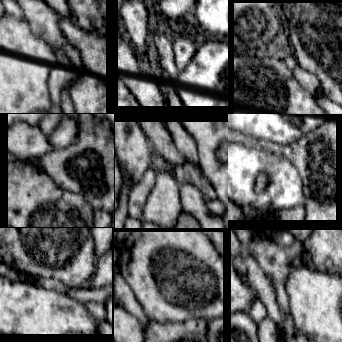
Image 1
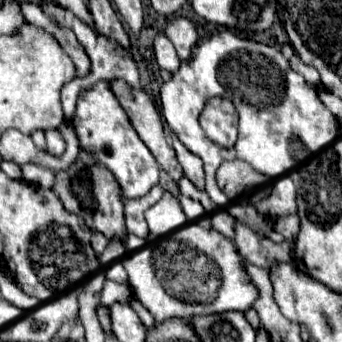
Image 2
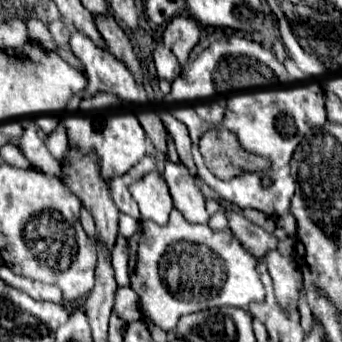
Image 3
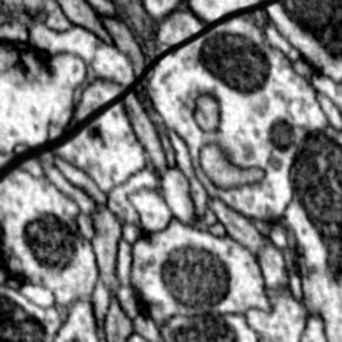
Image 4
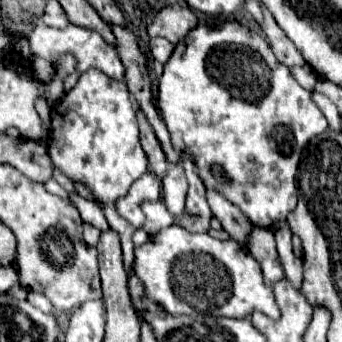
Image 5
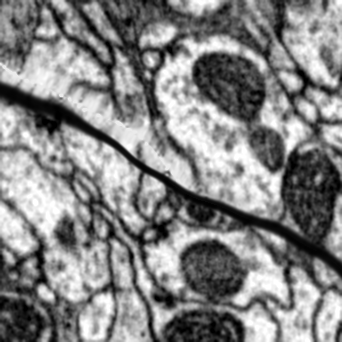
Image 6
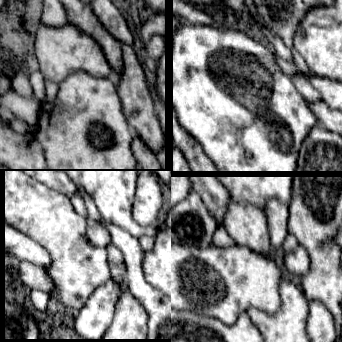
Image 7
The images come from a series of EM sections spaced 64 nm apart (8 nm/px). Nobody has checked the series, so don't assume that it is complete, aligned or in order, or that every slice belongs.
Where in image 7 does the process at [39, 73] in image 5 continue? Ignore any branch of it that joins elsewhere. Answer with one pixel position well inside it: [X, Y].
[37, 79]

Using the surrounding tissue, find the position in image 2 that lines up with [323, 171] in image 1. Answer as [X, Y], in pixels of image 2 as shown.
[322, 183]

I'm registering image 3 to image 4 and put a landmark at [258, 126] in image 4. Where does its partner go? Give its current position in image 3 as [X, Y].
[258, 117]

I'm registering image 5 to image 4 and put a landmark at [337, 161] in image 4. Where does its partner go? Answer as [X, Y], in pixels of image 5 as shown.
[341, 167]

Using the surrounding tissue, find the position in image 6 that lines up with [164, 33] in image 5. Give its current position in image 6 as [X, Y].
[154, 43]

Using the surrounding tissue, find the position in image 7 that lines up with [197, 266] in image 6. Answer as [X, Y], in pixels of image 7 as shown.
[186, 281]

